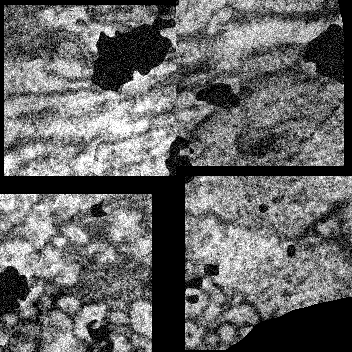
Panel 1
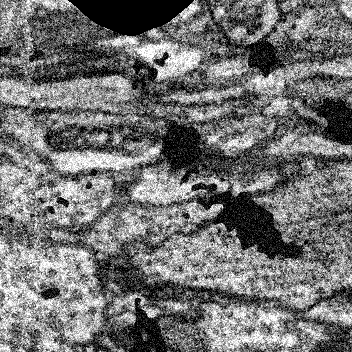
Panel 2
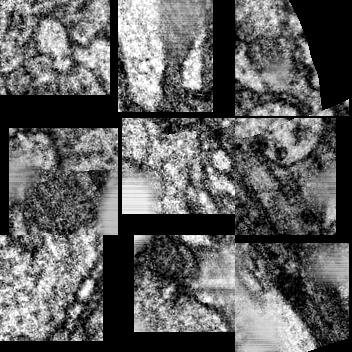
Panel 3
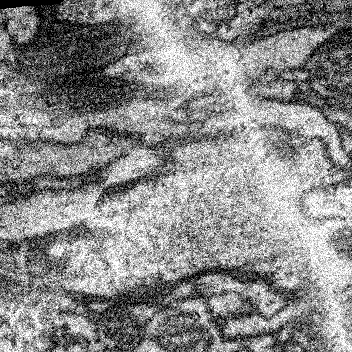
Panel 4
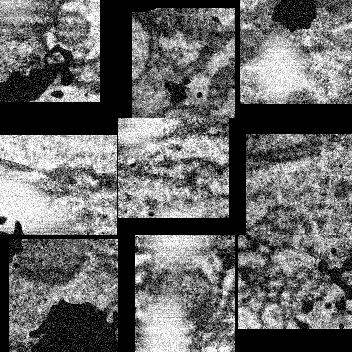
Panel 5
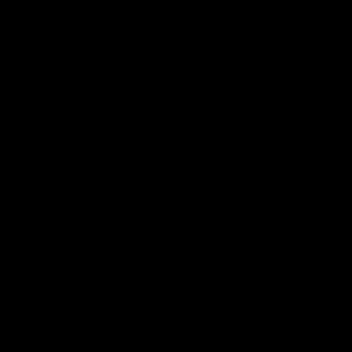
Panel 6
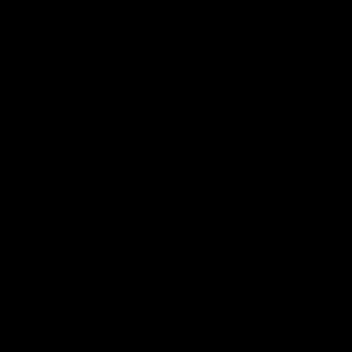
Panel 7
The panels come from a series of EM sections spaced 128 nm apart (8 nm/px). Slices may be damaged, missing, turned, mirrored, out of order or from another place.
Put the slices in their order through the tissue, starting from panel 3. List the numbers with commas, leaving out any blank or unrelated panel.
3, 5, 1, 2, 4

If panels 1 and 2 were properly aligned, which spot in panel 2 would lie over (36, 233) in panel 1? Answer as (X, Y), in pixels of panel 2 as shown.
(101, 244)

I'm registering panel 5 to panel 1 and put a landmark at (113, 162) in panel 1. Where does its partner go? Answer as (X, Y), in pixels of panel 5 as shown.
(219, 209)

